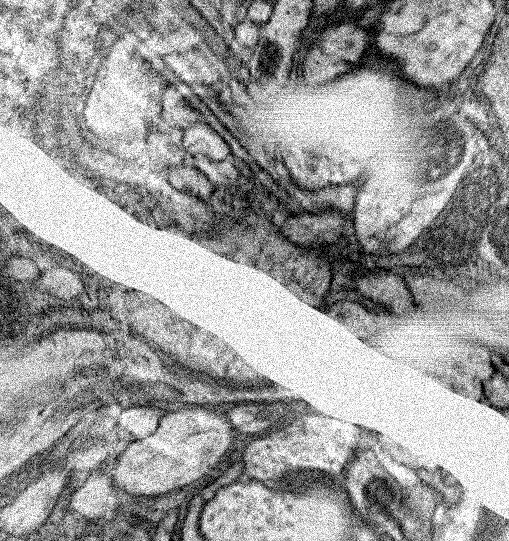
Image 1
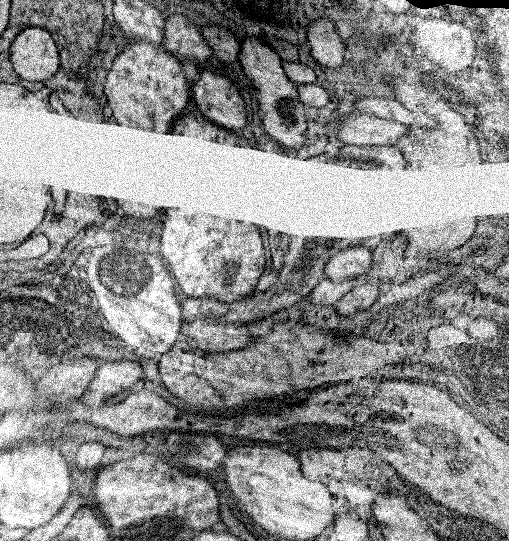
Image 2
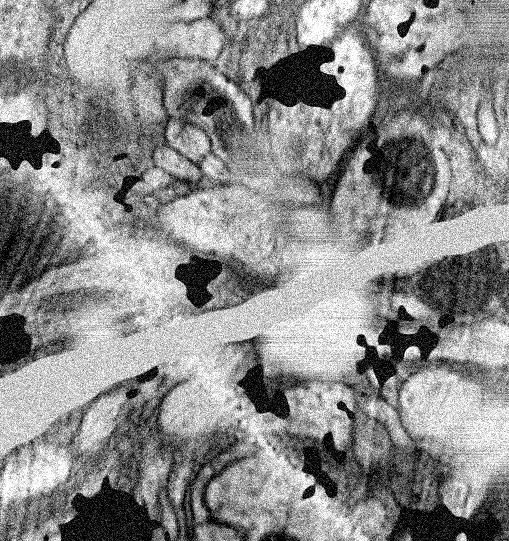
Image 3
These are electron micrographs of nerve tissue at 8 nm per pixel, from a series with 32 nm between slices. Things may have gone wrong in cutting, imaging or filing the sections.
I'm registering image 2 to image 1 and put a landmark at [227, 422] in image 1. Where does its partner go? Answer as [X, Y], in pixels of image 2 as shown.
[229, 459]

